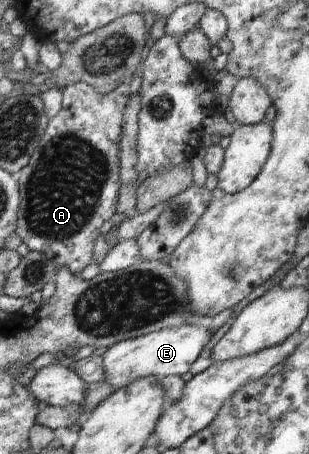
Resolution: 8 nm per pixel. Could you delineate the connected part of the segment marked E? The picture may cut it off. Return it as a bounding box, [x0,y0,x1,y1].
[103,324,213,389]

